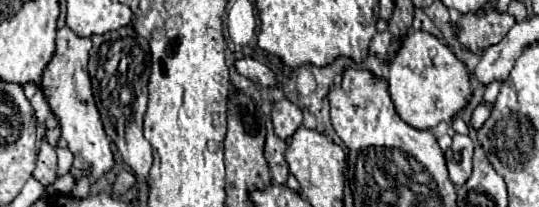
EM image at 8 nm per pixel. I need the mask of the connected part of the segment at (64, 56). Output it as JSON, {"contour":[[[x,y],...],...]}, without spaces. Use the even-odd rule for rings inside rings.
{"contour":[[[67,26],[57,30],[57,50],[51,62],[43,70],[41,90],[53,110],[53,114],[61,122],[61,136],[67,140],[67,148],[73,152],[75,162],[71,174],[75,178],[89,176],[95,182],[107,170],[113,168],[113,154],[109,146],[109,138],[101,126],[101,118],[95,106],[95,98],[91,92],[91,80],[87,74],[87,58],[91,50],[89,38],[77,38]]]}

